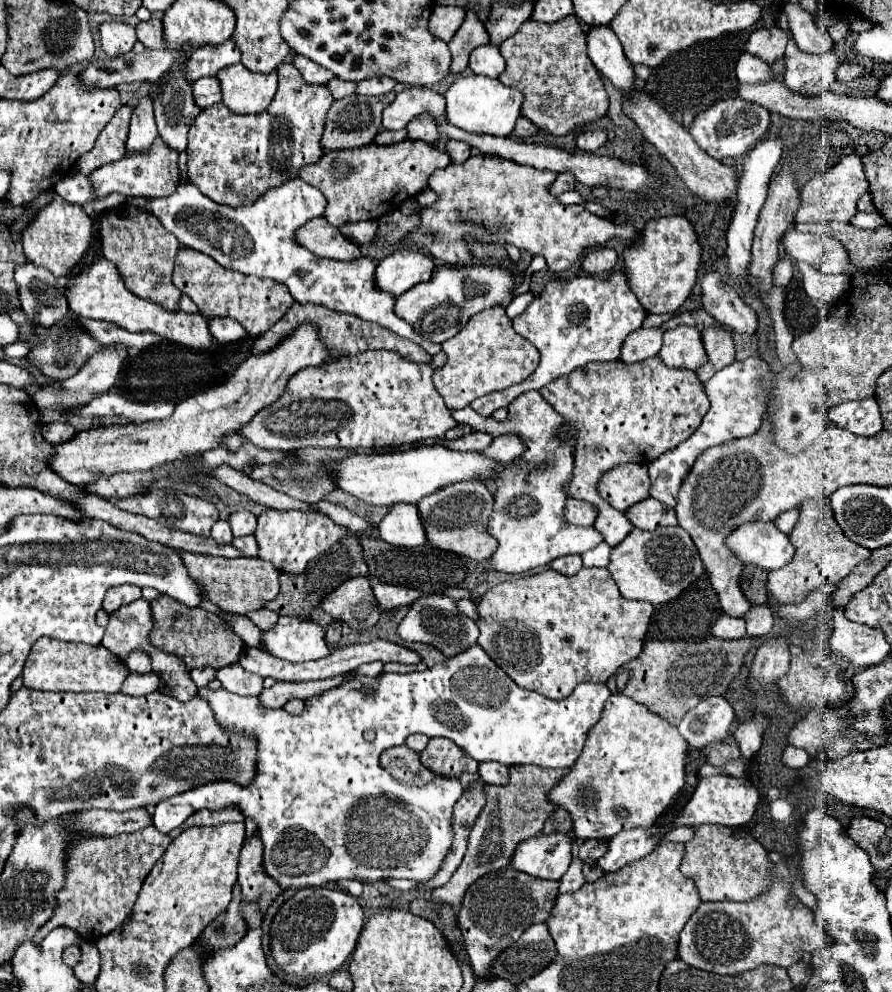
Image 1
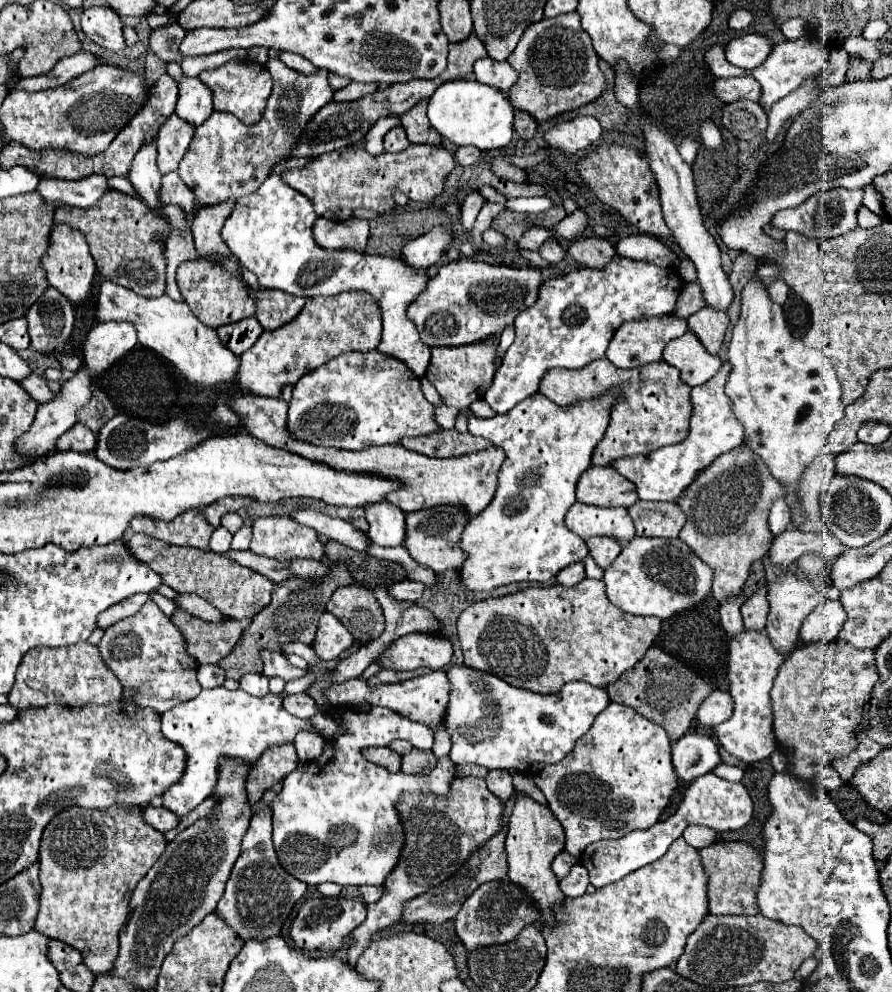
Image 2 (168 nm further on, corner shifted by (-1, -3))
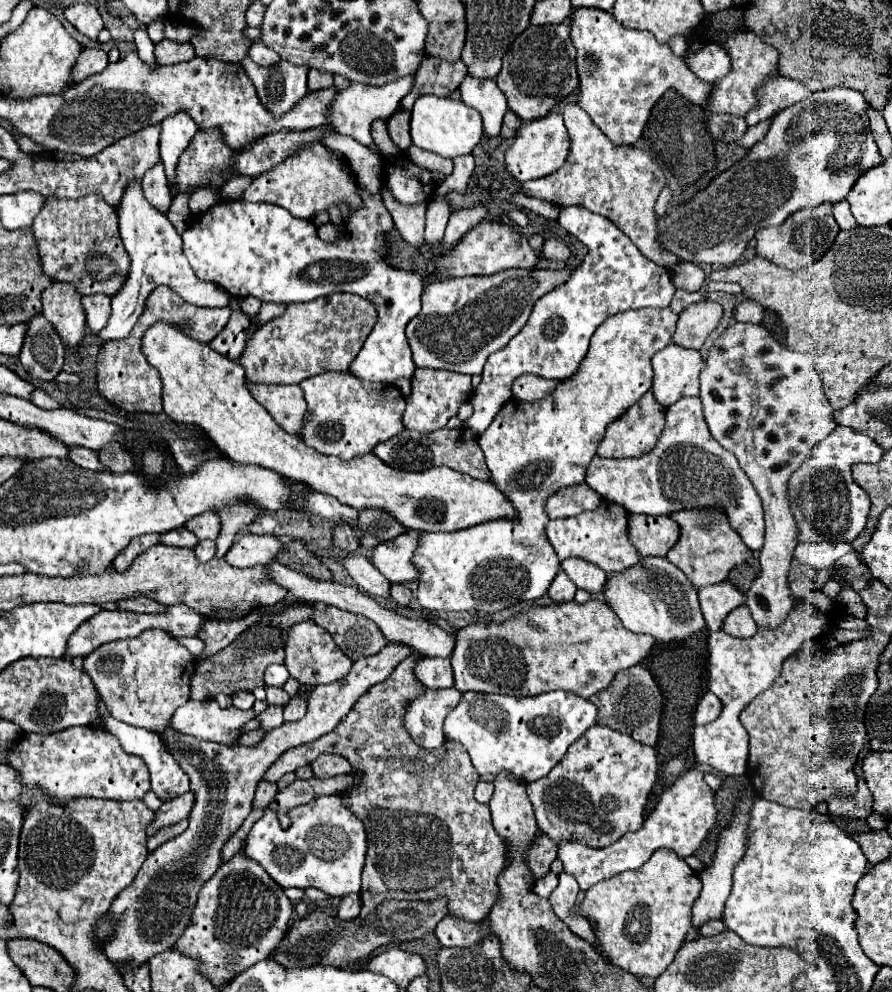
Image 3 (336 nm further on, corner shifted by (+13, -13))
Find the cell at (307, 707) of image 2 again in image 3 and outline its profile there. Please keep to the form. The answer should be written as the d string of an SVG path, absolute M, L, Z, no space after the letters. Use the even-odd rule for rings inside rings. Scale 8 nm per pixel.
M302 696L290 698L290 702L284 708L284 720L286 722L296 722L296 720L304 718L304 714L306 714L306 700Z

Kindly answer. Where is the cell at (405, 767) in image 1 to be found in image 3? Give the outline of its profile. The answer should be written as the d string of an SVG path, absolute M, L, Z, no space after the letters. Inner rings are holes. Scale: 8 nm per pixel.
M336 754L318 756L310 764L310 768L312 768L316 778L332 778L332 776L338 776L338 774L348 774L352 770L348 760L344 760L344 756L336 756Z

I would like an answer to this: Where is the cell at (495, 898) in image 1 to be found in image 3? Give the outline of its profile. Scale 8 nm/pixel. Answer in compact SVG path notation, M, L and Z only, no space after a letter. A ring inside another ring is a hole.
M444 916L438 926L436 926L436 938L440 940L442 946L472 946L482 940L482 930L484 924L476 926L474 922L466 922L454 916Z

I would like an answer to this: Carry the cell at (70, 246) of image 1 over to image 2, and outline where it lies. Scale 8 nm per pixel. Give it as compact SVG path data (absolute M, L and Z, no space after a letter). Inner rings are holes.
M54 224L54 232L50 232L48 252L42 256L40 262L46 270L48 284L54 286L56 290L60 290L70 302L78 304L78 302L88 298L88 294L92 290L92 280L94 280L94 274L96 274L96 266L94 266L94 258L90 254L86 236L80 234L80 230L74 230L70 226Z

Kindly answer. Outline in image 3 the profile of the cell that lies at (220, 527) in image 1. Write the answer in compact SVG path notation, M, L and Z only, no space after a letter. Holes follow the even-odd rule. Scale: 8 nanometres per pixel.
M202 540L202 542L198 542L198 546L194 548L194 552L196 552L196 558L200 562L208 562L216 554L216 544L212 540Z

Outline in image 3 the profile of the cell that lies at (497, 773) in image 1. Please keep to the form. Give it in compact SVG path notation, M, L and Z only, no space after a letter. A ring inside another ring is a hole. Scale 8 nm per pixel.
M478 782L478 786L476 786L476 800L482 802L482 804L488 804L490 798L492 798L492 792L494 792L492 782Z

